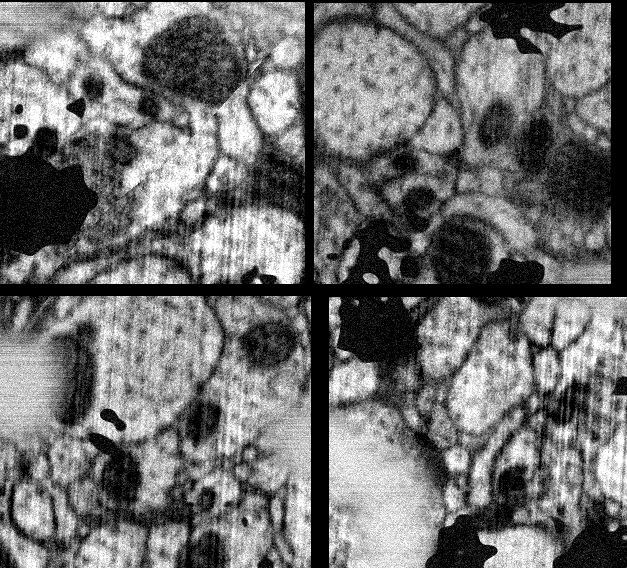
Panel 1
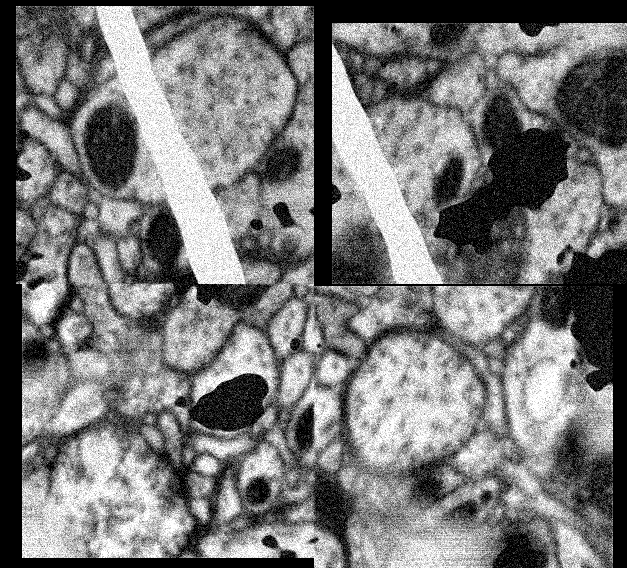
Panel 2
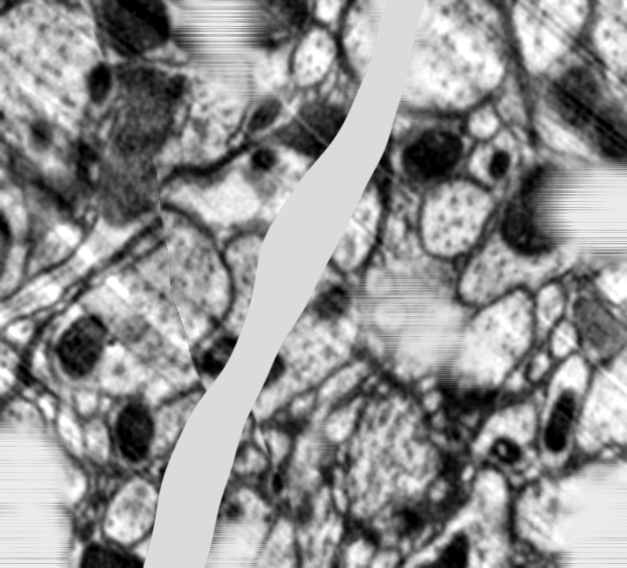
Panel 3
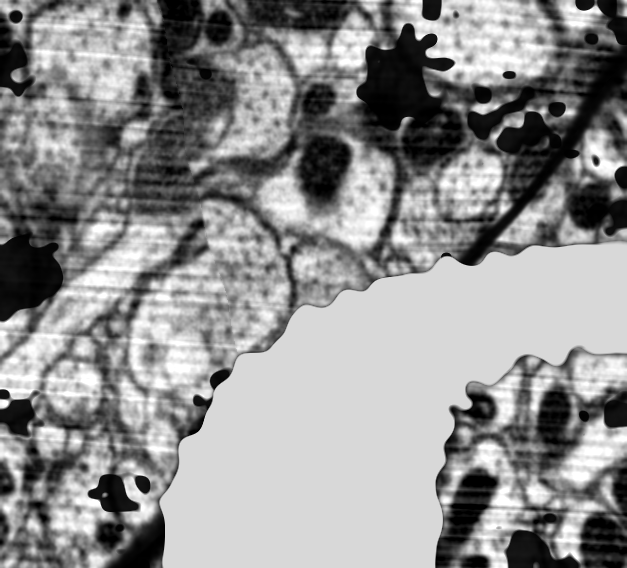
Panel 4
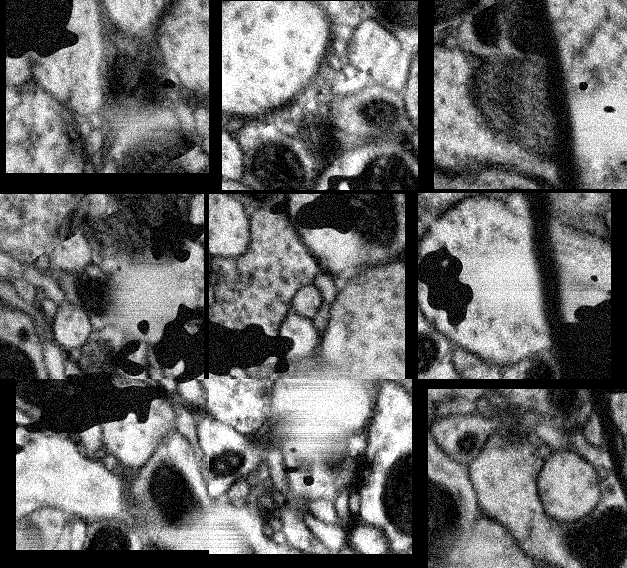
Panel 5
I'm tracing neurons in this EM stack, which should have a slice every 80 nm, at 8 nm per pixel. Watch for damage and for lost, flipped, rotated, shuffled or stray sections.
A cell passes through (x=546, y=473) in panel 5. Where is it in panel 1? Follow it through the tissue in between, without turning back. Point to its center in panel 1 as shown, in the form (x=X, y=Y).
(x=110, y=554)

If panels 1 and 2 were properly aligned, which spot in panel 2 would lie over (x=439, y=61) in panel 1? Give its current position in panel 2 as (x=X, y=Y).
(x=484, y=375)

